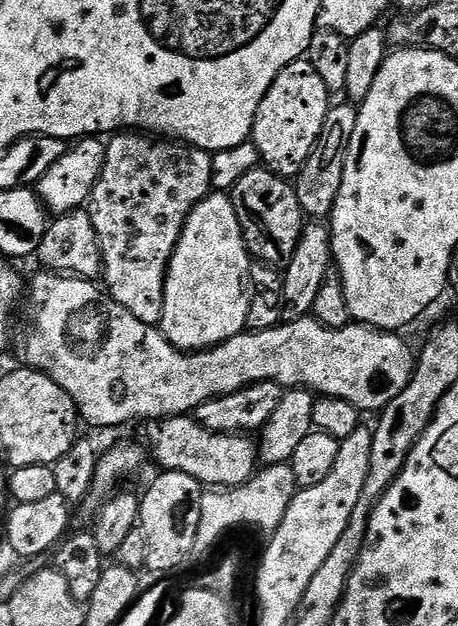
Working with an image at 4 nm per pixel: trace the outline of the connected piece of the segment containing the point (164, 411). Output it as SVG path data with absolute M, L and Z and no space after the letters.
M41 271L41 274L38 275L37 278L34 279L33 282L30 283L28 282L27 285L27 301L29 297L29 330L26 331L25 333L25 342L22 343L21 345L21 357L26 366L31 369L37 369L41 373L47 374L52 381L55 383L59 383L59 387L63 387L67 391L67 395L72 399L72 401L75 403L75 407L77 408L80 420L82 422L85 421L89 425L94 425L95 428L97 429L113 429L116 427L116 425L129 425L132 423L132 421L150 421L150 423L156 423L159 421L165 420L166 417L183 417L189 414L192 414L194 411L200 407L203 403L207 403L211 399L215 399L216 397L222 397L223 395L231 395L235 391L239 391L240 389L245 389L248 387L248 385L258 385L259 383L263 383L264 381L270 381L271 383L275 383L276 385L284 387L286 390L290 389L308 389L312 391L314 394L323 396L323 397L334 397L335 399L347 399L347 403L351 403L356 409L362 410L362 411L368 411L368 409L374 409L374 411L380 411L382 409L385 409L389 403L401 391L403 391L409 381L413 378L413 371L415 368L415 353L413 350L413 353L411 350L409 350L409 345L407 342L404 341L403 338L404 336L398 335L396 332L393 331L386 331L384 329L371 329L367 325L358 325L356 323L348 323L347 325L343 326L341 329L328 329L325 328L324 325L322 325L320 322L314 320L312 316L306 315L304 317L298 317L296 319L289 319L286 320L284 323L280 323L276 326L274 326L271 329L261 329L257 332L254 331L246 331L244 333L240 333L239 335L235 335L231 339L227 339L223 343L219 343L214 349L203 349L200 351L186 351L184 349L177 349L172 345L171 342L169 342L161 333L160 328L156 325L148 325L147 323L142 323L140 319L135 319L135 315L131 315L131 311L127 311L127 307L123 307L119 303L115 303L112 299L112 297L109 296L108 292L100 284L94 283L92 280L83 278L83 277L74 277L72 275L62 275L59 273L55 273L52 271Z

